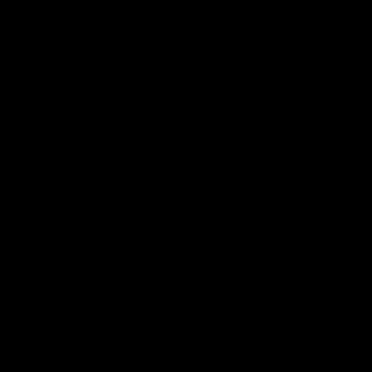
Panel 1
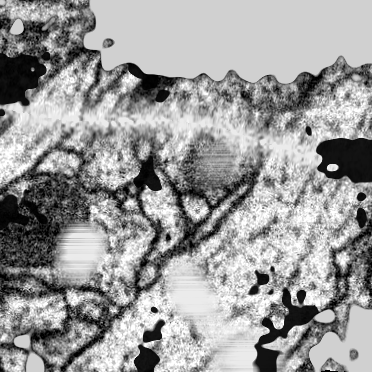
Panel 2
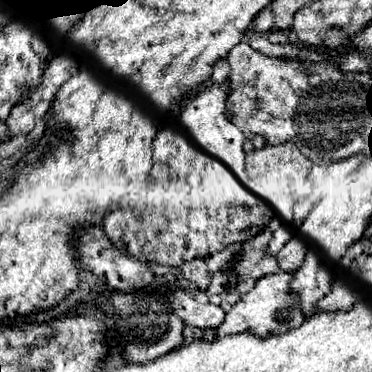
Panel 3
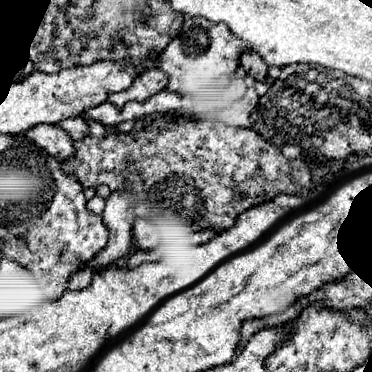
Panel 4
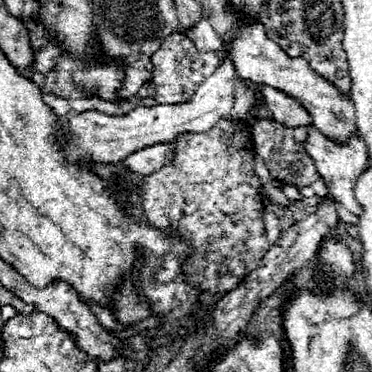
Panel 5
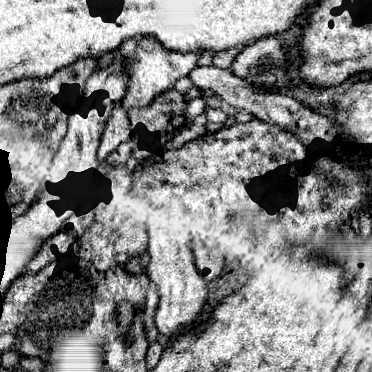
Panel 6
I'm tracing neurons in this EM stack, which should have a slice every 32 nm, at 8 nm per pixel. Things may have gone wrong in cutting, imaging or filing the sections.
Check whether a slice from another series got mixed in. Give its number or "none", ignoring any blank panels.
none

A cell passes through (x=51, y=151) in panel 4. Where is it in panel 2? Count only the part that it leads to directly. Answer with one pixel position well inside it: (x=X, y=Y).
(x=58, y=162)

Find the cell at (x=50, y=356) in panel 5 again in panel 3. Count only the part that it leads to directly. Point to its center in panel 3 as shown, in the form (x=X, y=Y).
(x=5, y=63)

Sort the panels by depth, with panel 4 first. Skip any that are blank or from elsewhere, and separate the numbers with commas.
4, 2, 3, 6, 5

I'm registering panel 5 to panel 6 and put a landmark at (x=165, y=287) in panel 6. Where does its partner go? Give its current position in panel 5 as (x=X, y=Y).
(x=123, y=120)

